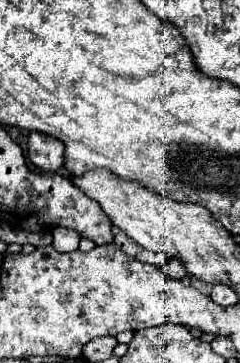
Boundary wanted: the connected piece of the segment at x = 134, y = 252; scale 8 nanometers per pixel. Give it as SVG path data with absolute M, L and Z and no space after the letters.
M116 233L114 235L114 243L132 259L136 261L142 261L142 263L150 263L150 265L156 265L156 267L166 267L168 263L168 257L166 255L160 255L160 253L152 253L152 251L146 251L142 249L140 245L136 245L136 241L132 241L126 233Z

